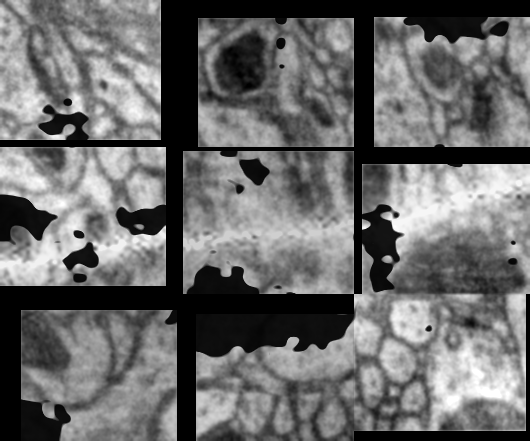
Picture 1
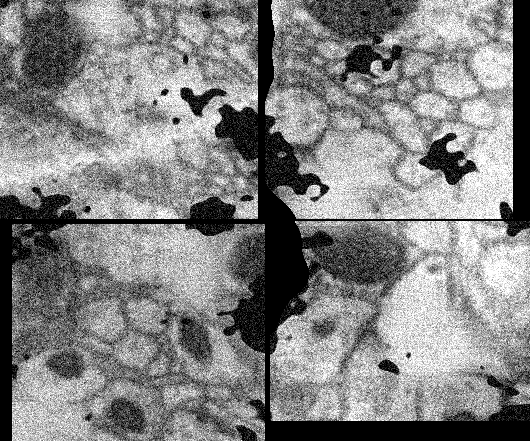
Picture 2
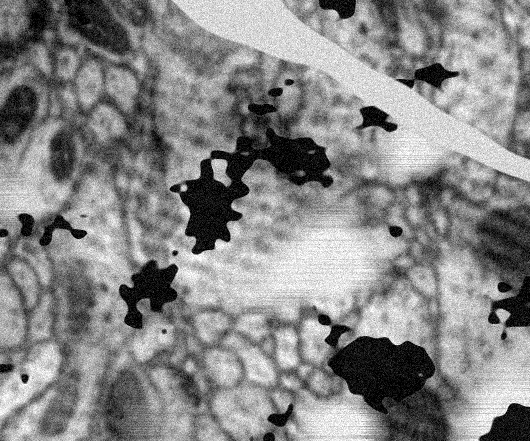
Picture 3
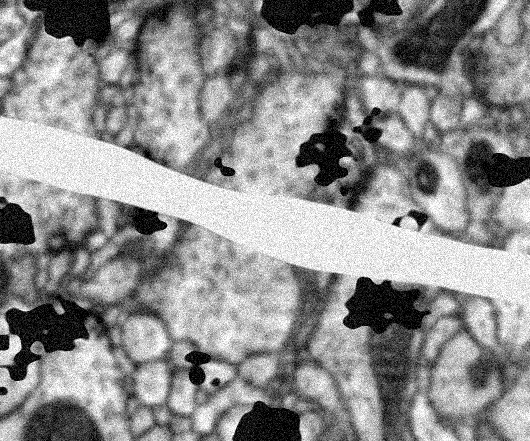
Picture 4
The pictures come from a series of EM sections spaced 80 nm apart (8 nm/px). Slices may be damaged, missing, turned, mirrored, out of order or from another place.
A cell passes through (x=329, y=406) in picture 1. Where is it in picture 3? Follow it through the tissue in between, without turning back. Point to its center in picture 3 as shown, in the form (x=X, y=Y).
(x=222, y=366)

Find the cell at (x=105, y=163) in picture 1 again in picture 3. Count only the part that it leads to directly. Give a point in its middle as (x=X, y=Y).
(x=91, y=85)

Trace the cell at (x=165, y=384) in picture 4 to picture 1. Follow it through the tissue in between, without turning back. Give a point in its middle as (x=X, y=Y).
(x=399, y=362)

